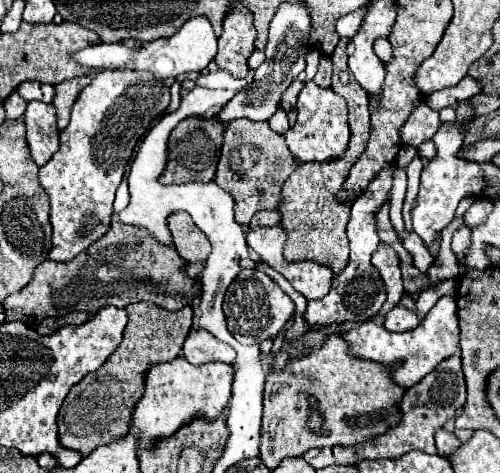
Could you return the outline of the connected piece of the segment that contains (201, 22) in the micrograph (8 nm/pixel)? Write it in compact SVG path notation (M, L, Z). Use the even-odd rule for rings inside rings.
M198 16L198 18L190 18L174 36L148 42L142 48L130 48L126 44L96 44L96 46L88 46L78 52L72 52L70 58L74 58L78 64L86 68L148 70L154 74L154 78L168 80L168 78L178 78L180 74L186 74L192 70L202 72L210 64L210 60L214 60L216 52L218 52L218 38L212 30L212 24L208 22L208 18Z

